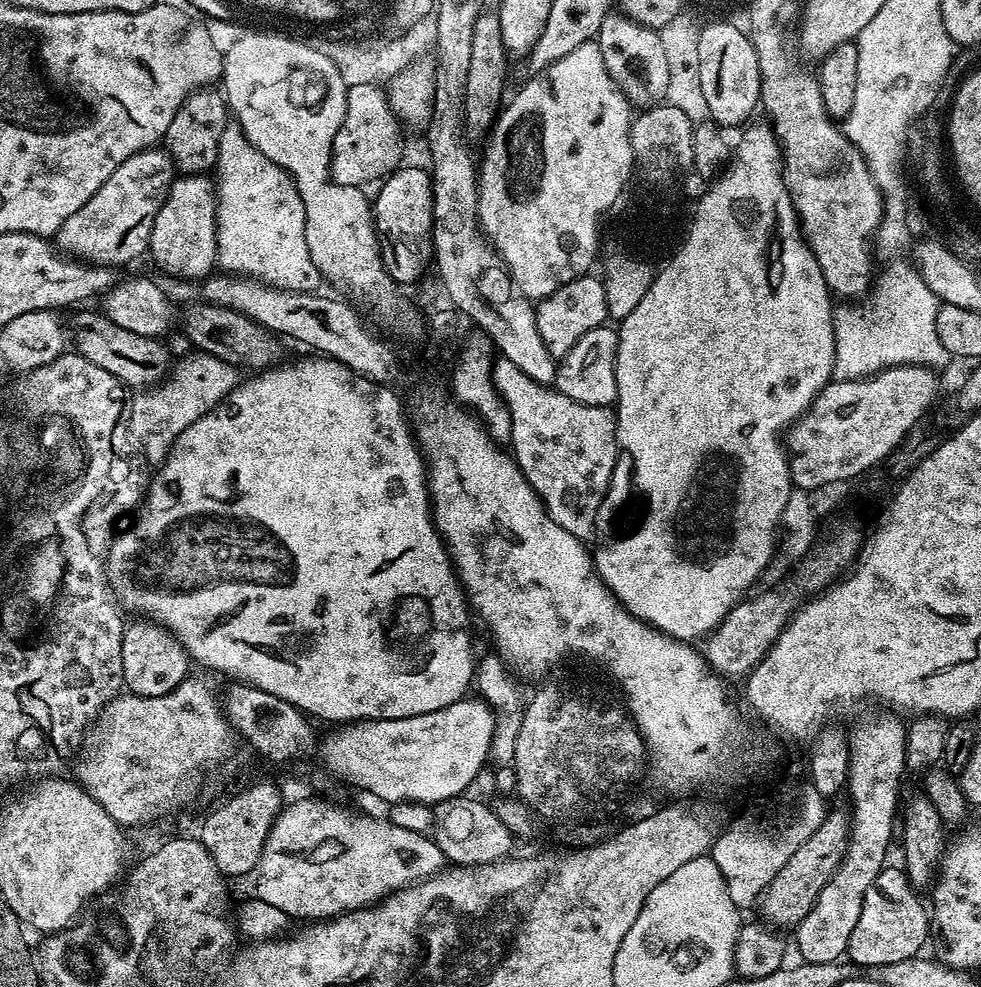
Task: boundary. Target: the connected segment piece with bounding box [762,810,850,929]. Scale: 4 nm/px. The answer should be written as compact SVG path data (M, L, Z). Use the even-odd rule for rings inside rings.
M829 811L822 826L818 826L810 834L809 840L803 842L802 846L794 851L789 862L770 882L769 888L765 890L762 897L765 916L763 919L769 925L779 926L781 929L788 927L791 929L800 924L802 918L806 918L806 914L810 914L814 902L818 902L818 894L822 890L822 886L826 886L826 882L830 882L830 878L836 875L836 871L846 854L849 831L849 813L847 811Z

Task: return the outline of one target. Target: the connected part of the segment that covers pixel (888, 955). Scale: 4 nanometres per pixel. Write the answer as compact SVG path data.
M903 867L883 868L878 878L870 882L870 890L866 890L862 915L850 933L847 959L853 965L856 963L864 968L879 970L894 962L919 957L928 940L928 932L930 936L930 912L924 909L920 896L918 889L908 881L908 874Z

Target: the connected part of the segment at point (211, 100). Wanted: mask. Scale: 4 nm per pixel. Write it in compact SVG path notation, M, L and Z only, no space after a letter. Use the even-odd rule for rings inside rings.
M205 86L199 92L192 92L182 102L174 122L170 122L166 137L166 151L172 163L184 174L204 174L215 169L220 153L222 134L230 122L228 102L219 91Z

